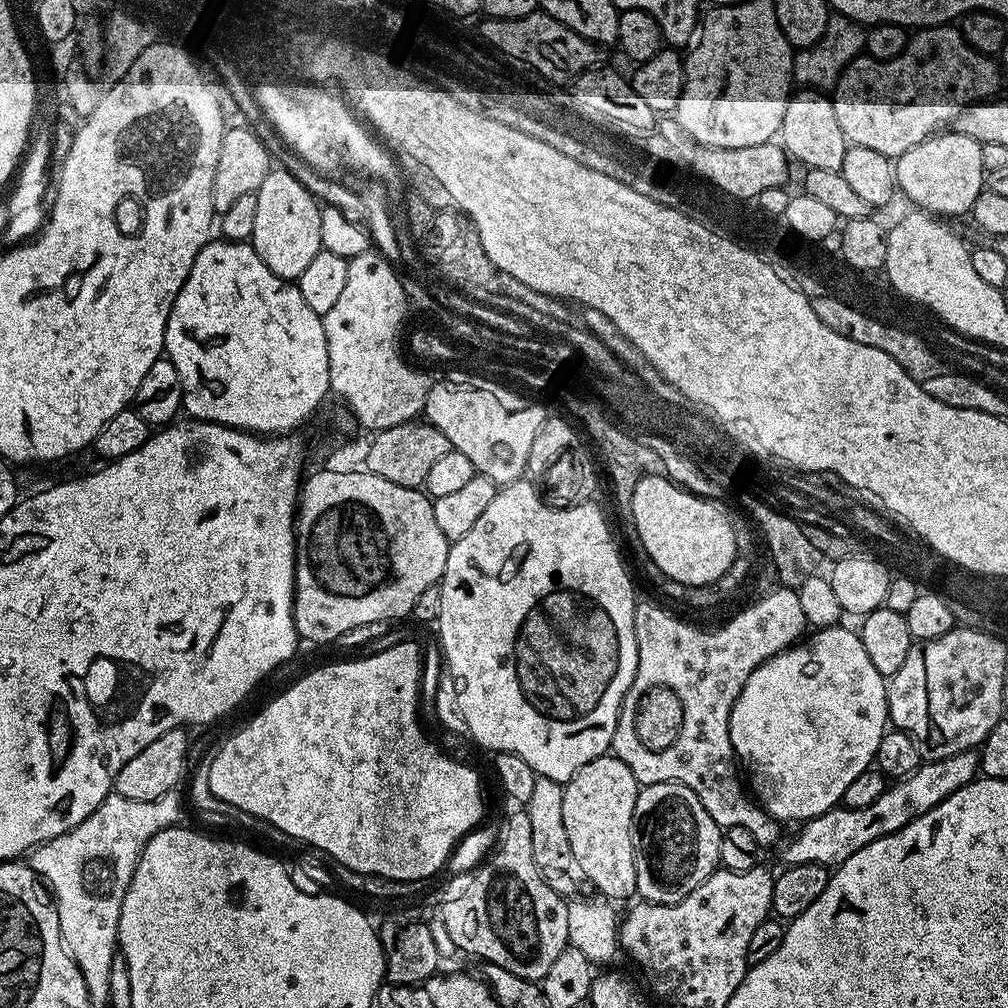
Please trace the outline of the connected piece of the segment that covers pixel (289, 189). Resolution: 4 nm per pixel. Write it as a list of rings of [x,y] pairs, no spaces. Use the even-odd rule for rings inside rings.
[[[283,170],[269,171],[255,193],[258,210],[250,243],[272,272],[277,272],[284,280],[299,281],[302,270],[306,270],[310,261],[322,251],[321,205],[297,178]]]

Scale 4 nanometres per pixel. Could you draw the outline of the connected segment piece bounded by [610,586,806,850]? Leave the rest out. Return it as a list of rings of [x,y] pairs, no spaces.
[[[776,586],[769,596],[754,601],[745,612],[740,612],[733,620],[726,621],[721,628],[695,628],[694,625],[679,620],[674,613],[667,612],[656,604],[637,603],[634,614],[634,634],[638,642],[638,670],[624,699],[625,705],[635,705],[636,701],[641,700],[649,690],[661,688],[677,696],[684,703],[684,721],[678,730],[678,738],[674,738],[674,746],[666,746],[666,750],[646,750],[640,745],[638,734],[633,730],[633,717],[622,710],[618,714],[618,726],[614,726],[611,755],[626,762],[630,774],[634,774],[637,785],[674,782],[694,790],[702,806],[706,806],[706,814],[714,818],[720,829],[742,826],[742,830],[750,830],[750,834],[758,838],[761,849],[768,850],[768,847],[779,838],[782,824],[760,807],[746,791],[746,784],[740,781],[741,769],[738,767],[738,757],[730,742],[730,714],[750,674],[754,674],[758,665],[764,664],[772,656],[795,645],[801,639],[800,631],[803,628],[806,628],[806,621],[802,614],[800,593],[783,586]]]

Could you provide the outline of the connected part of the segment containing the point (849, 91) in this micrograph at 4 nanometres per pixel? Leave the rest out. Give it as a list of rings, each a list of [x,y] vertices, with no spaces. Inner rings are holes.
[[[951,23],[919,29],[898,58],[874,60],[864,54],[844,69],[830,92],[838,126],[842,126],[842,134],[849,145],[866,146],[890,158],[906,154],[910,146],[918,146],[918,142],[937,135],[945,126],[951,125],[967,104],[995,97],[999,93],[996,91],[1000,88],[1002,68],[993,57],[992,60],[973,47],[963,31]]]

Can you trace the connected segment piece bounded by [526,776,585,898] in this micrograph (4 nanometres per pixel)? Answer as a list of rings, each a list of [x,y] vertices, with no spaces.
[[[537,776],[526,811],[530,818],[530,830],[534,833],[530,837],[534,845],[534,866],[538,866],[538,870],[542,874],[546,886],[550,886],[550,890],[554,890],[559,896],[571,898],[581,891],[580,884],[583,885],[585,879],[578,866],[578,858],[574,858],[574,850],[570,850],[566,822],[562,822],[563,797],[564,785],[545,776]]]

